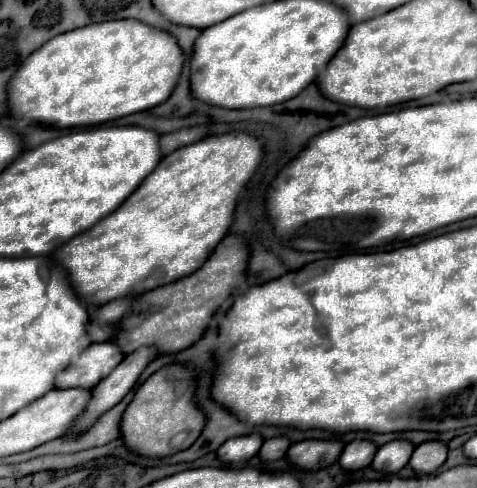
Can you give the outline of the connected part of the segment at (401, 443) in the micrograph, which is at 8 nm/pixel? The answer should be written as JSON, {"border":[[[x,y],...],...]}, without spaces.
{"border":[[[392,440],[378,448],[372,466],[382,472],[398,472],[404,468],[414,452],[414,444],[408,440]]]}

